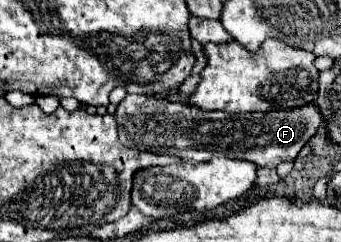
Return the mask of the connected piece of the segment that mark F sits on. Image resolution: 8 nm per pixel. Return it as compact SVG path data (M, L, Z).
M127 95L119 103L115 115L119 139L125 147L191 161L209 161L213 157L243 159L257 167L277 167L283 161L295 161L299 151L323 123L317 103L307 103L291 111L231 115L225 111L201 111L187 103L173 103L145 95Z

